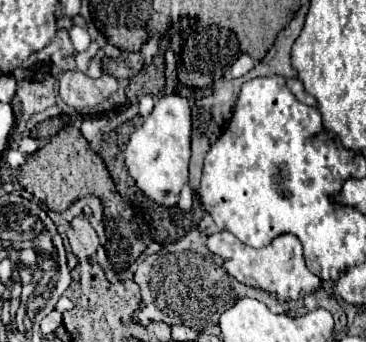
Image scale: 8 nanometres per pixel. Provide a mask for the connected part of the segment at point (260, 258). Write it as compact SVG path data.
M220 231L220 233L214 233L208 237L208 249L212 253L224 257L224 261L226 261L224 267L234 279L238 279L244 285L264 289L266 293L276 293L280 301L298 299L298 297L302 297L302 293L310 293L310 289L320 287L320 279L316 275L312 275L304 263L302 243L296 235L284 233L284 235L278 235L270 245L266 245L262 249L254 249L254 247L248 247L242 241L238 241L238 237L234 237L232 233Z

